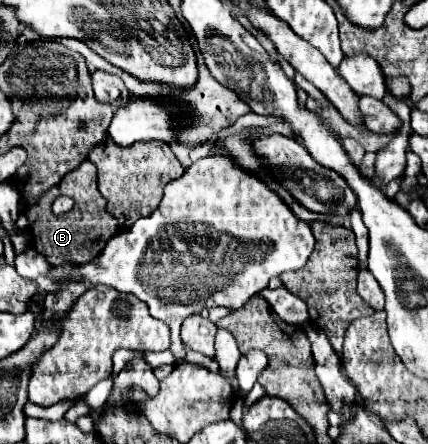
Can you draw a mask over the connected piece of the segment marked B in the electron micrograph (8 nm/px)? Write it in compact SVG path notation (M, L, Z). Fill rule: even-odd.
M88 159L82 161L74 171L66 173L58 185L44 191L34 205L26 205L24 213L30 221L30 229L34 231L34 243L32 245L42 255L46 255L46 259L54 267L68 263L68 261L84 263L92 255L98 255L102 251L102 247L106 245L106 241L118 233L118 221L114 219L114 215L110 215L106 211L106 199L98 191L96 165ZM58 195L68 195L74 199L74 209L60 215L60 217L52 215L52 211L50 211L50 203ZM76 213L82 213L82 217L76 217Z

